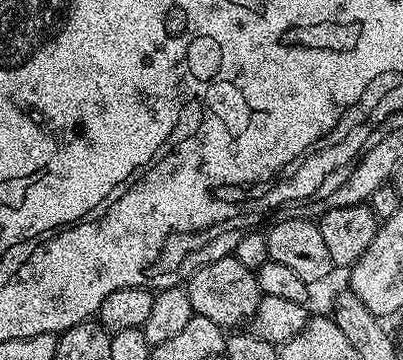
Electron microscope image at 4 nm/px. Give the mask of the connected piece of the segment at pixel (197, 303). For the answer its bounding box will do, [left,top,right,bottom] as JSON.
[187,253,262,329]

